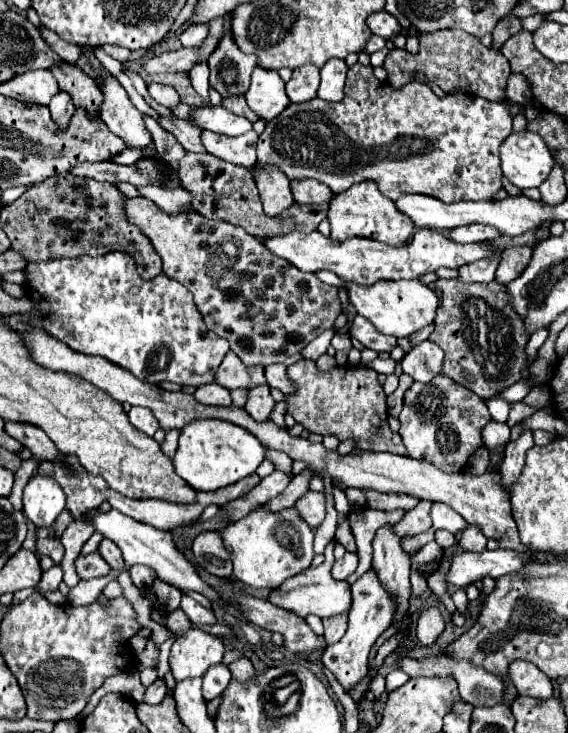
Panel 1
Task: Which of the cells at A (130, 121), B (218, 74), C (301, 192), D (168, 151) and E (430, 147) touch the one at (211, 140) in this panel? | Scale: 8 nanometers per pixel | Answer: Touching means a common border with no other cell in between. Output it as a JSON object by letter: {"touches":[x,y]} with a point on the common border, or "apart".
{"A":"apart","B":"apart","C":"apart","D":"apart","E":{"touches":[256,153]}}

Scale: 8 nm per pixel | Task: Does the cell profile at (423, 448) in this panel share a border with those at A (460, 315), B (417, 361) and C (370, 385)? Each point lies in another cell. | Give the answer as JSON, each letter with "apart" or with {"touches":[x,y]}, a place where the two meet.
{"A":{"touches":[463,386]},"B":{"touches":[429,381]},"C":{"touches":[402,443]}}

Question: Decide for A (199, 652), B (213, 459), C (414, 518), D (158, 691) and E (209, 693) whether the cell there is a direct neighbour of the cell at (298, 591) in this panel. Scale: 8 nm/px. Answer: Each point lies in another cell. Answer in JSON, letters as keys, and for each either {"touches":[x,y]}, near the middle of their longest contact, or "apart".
{"A":"apart","B":"apart","C":"apart","D":"apart","E":"apart"}

